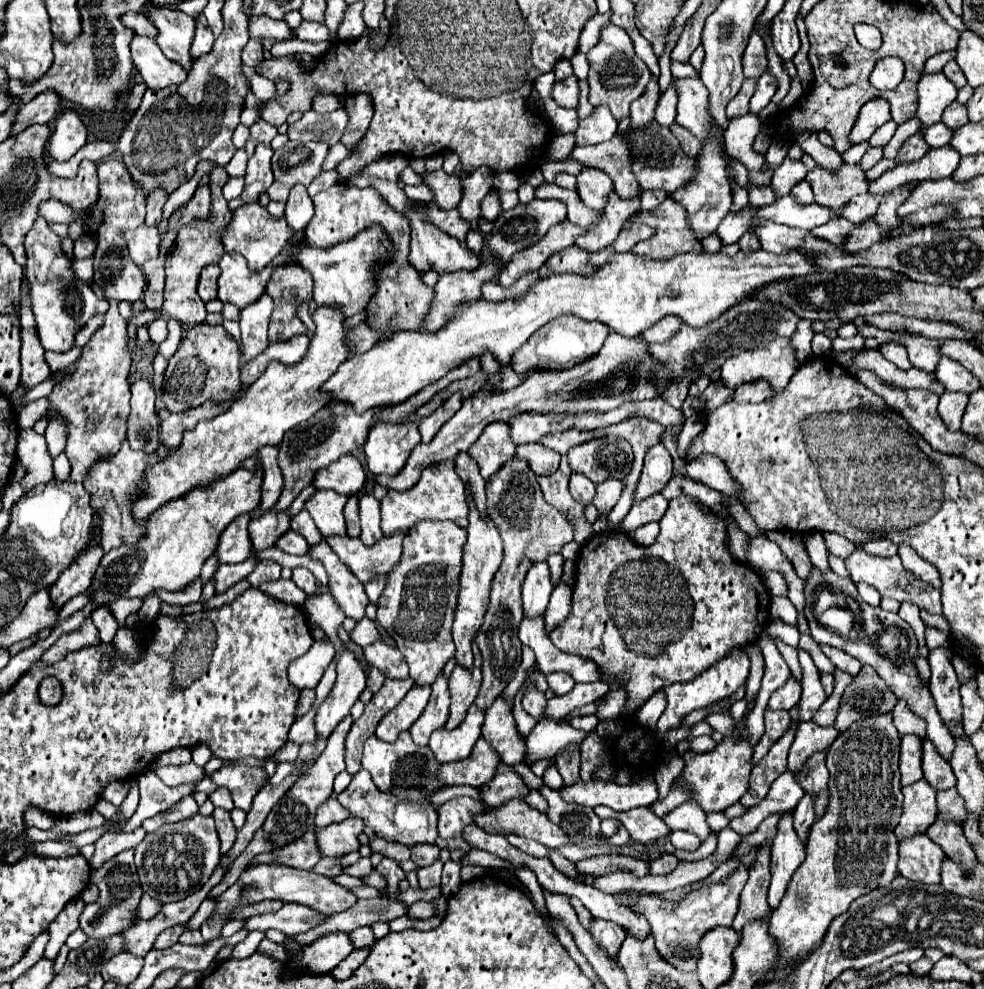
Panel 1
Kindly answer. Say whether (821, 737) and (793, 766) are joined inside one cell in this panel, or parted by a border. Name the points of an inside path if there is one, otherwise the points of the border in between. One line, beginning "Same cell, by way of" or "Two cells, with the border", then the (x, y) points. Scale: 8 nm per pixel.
Same cell, by way of (808, 749)

